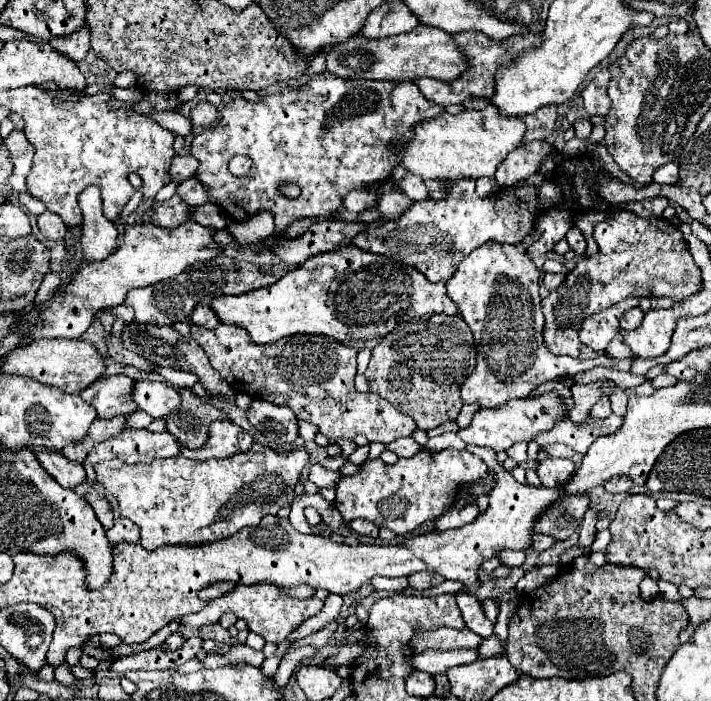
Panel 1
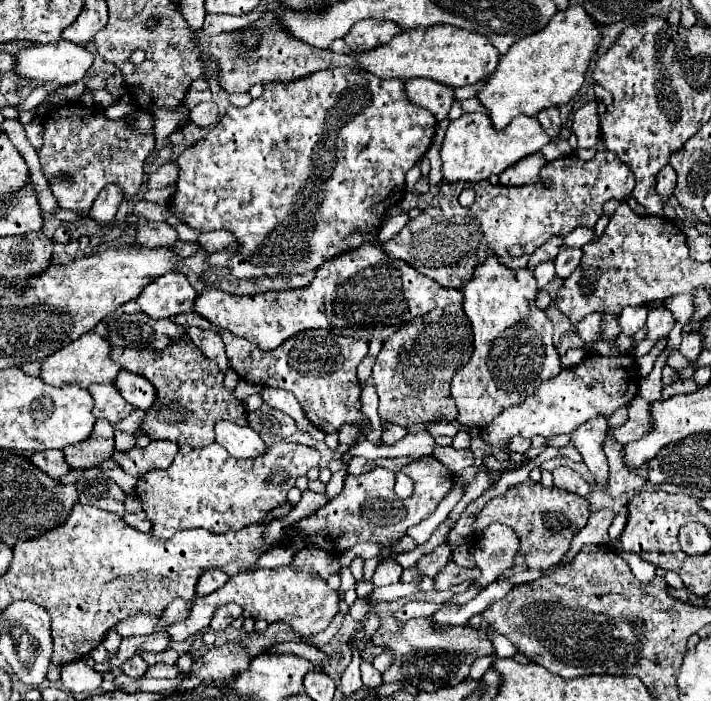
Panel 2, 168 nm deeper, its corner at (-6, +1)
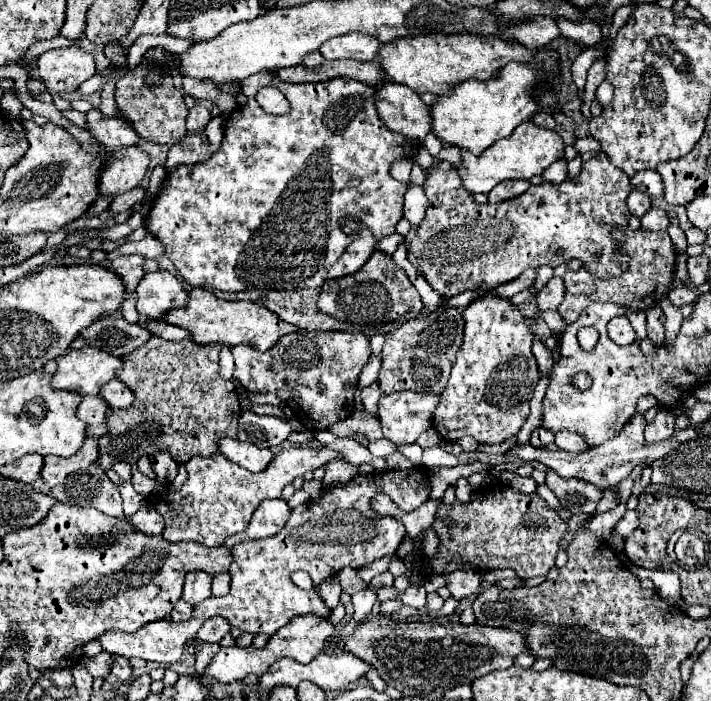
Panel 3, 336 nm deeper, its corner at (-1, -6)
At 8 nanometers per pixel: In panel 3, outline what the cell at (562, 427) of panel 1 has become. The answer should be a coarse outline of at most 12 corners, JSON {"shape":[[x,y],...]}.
{"shape":[[657,408],[645,426],[645,444],[657,444],[673,434],[675,416]]}

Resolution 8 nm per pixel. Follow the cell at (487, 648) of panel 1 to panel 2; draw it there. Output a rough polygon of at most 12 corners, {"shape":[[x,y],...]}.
{"shape":[[496,655],[480,657],[472,665],[468,679],[480,681],[482,675],[490,669]]}

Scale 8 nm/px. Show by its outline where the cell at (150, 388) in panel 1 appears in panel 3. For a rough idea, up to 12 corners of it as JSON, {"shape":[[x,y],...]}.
{"shape":[[111,380],[99,396],[111,408],[129,408],[135,396],[121,380]]}

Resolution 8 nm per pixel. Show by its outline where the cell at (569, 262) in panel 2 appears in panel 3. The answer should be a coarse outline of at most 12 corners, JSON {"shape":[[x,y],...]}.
{"shape":[[553,276],[537,292],[541,310],[557,310],[565,294],[563,278]]}

